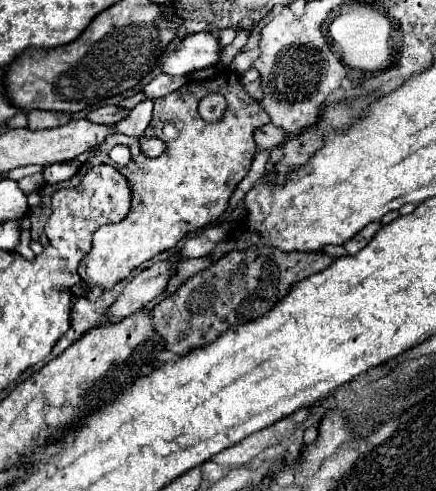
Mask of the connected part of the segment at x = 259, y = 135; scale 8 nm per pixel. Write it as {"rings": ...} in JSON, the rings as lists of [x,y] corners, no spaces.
{"rings":[[[268,123],[254,131],[254,139],[256,139],[258,149],[274,149],[284,141],[284,131],[280,127],[274,127],[272,123]]]}

